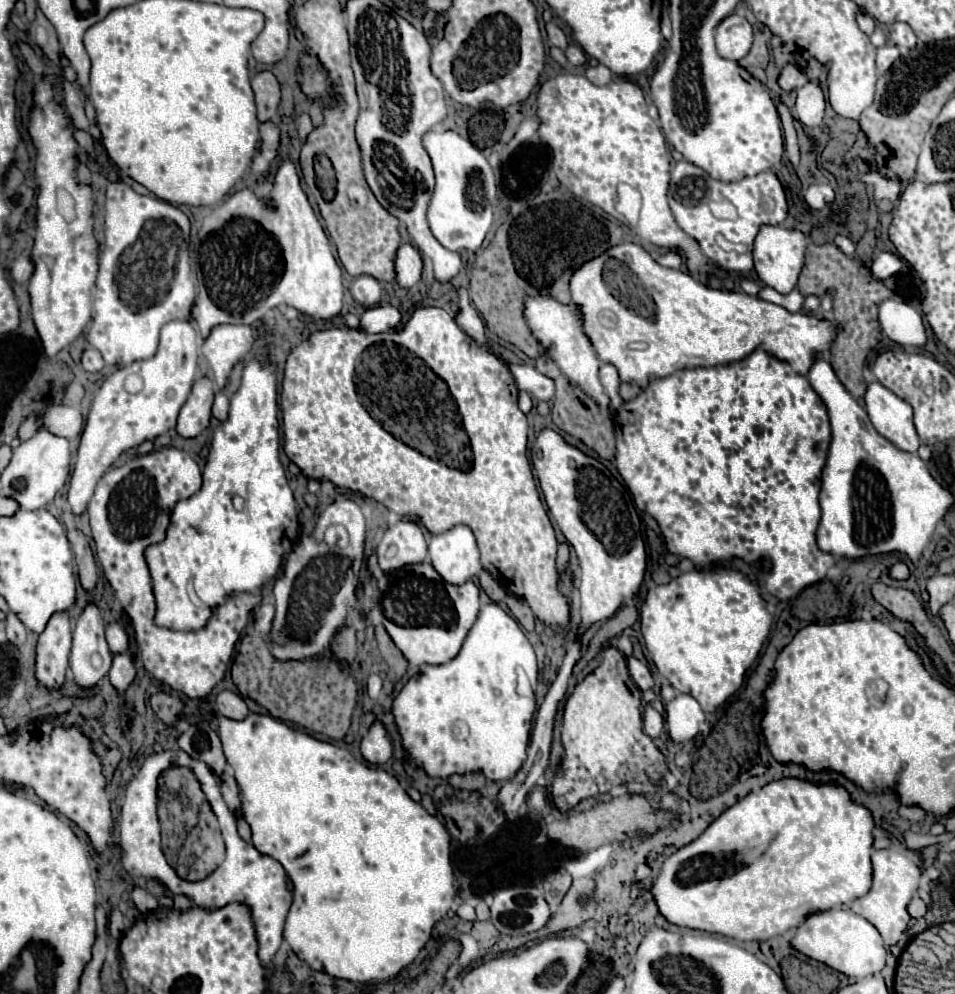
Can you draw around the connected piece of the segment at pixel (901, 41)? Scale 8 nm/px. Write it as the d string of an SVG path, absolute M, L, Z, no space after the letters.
M895 22L889 26L889 38L895 46L905 46L905 48L913 48L917 38L913 34L913 30L905 24L905 22Z

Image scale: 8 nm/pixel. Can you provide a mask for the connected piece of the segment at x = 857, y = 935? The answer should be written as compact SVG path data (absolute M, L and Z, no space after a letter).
M835 908L809 914L797 928L795 936L791 938L791 946L797 952L813 960L819 960L851 978L865 978L879 972L885 966L885 954L887 954L881 934L871 922L849 910L835 910Z

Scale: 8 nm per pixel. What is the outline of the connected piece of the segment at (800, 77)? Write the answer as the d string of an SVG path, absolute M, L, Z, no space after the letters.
M787 64L783 70L781 70L781 76L779 76L779 84L785 92L797 88L797 86L805 86L807 84L807 76L805 72L799 68L799 66L793 66L793 64Z

